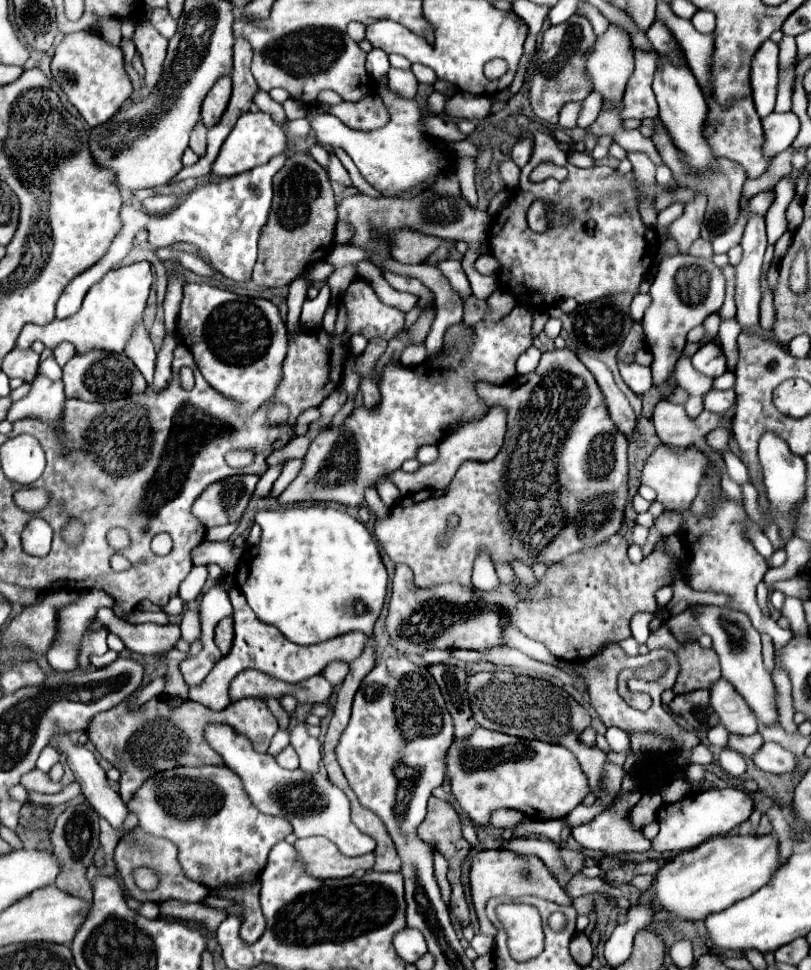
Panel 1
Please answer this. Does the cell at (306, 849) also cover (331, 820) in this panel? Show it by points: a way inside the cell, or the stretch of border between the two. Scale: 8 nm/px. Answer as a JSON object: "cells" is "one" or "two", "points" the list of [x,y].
{"cells":"two","points":[[297,839],[324,837],[331,840],[344,856],[349,857],[360,857],[373,853]]}

